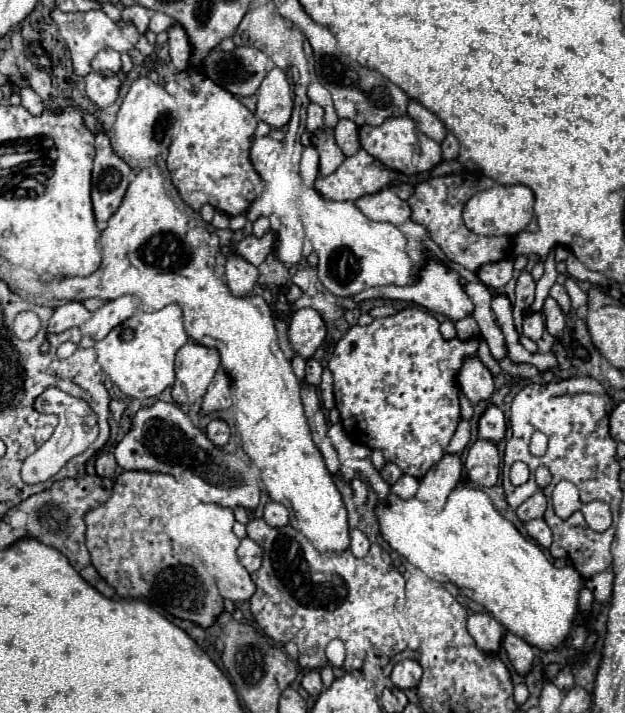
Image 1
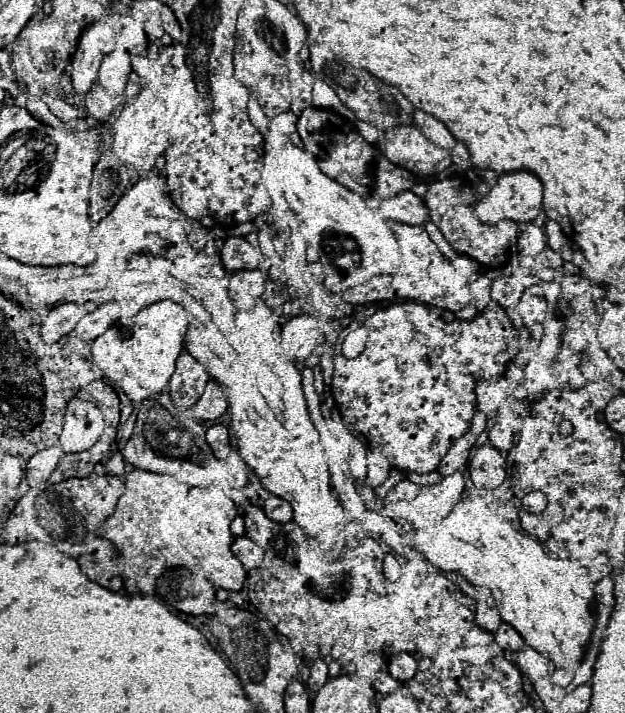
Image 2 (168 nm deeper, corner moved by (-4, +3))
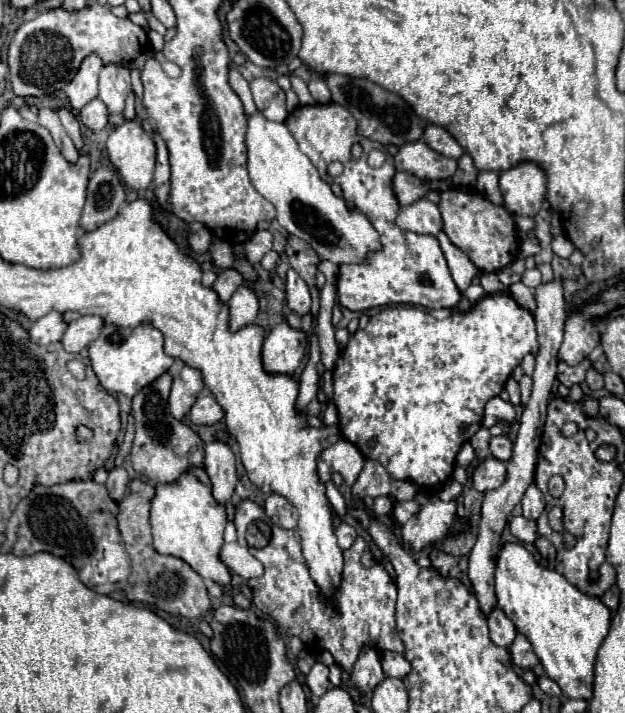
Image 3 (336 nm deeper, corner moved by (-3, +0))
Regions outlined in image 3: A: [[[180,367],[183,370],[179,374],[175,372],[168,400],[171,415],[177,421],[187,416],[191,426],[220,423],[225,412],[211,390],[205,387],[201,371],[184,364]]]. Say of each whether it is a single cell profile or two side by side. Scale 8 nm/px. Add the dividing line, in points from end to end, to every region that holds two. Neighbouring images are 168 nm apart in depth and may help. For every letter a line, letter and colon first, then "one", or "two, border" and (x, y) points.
A: two, border (204, 386), (187, 412), (187, 415)

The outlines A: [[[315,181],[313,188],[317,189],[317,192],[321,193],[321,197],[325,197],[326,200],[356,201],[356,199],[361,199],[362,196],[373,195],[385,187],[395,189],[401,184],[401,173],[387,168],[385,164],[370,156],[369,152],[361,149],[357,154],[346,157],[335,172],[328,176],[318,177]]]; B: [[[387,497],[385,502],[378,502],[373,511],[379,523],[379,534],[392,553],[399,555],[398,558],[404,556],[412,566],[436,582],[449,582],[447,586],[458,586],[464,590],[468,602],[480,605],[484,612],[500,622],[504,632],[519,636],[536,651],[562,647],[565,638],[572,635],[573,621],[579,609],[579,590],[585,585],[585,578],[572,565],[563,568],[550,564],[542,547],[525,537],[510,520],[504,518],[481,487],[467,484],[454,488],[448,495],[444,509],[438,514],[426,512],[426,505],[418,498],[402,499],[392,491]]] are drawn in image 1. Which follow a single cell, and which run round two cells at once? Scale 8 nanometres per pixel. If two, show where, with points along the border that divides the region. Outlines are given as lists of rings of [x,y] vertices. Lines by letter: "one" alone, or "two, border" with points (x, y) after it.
A: one
B: one

